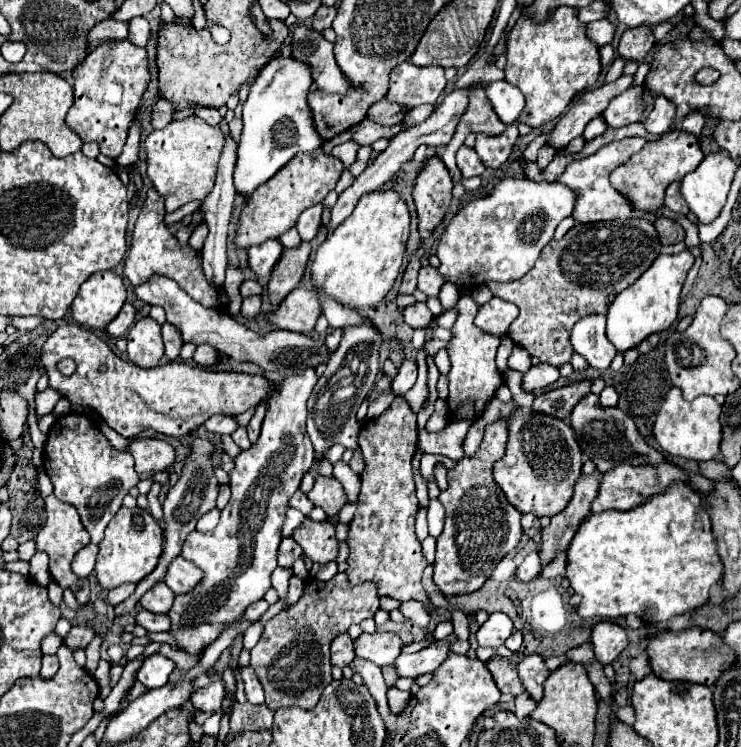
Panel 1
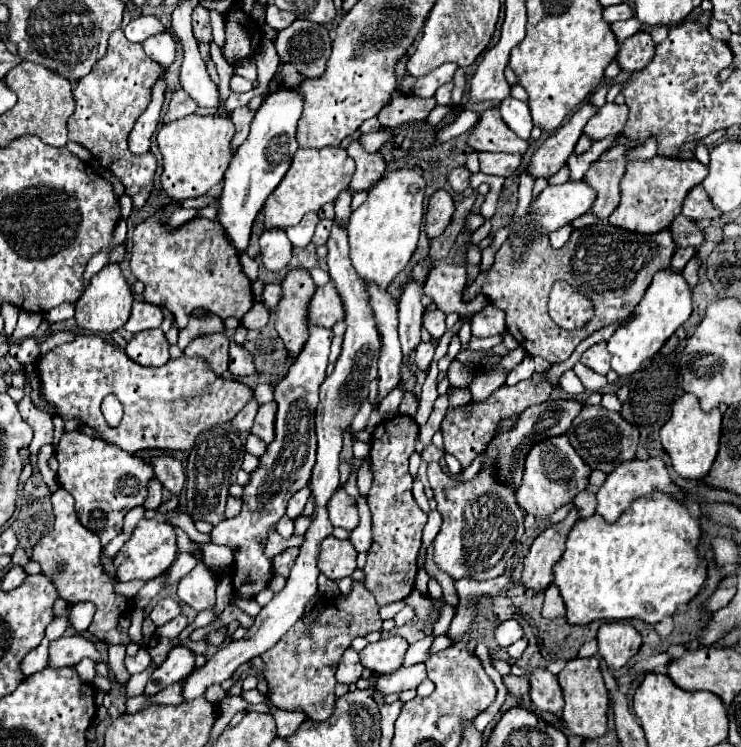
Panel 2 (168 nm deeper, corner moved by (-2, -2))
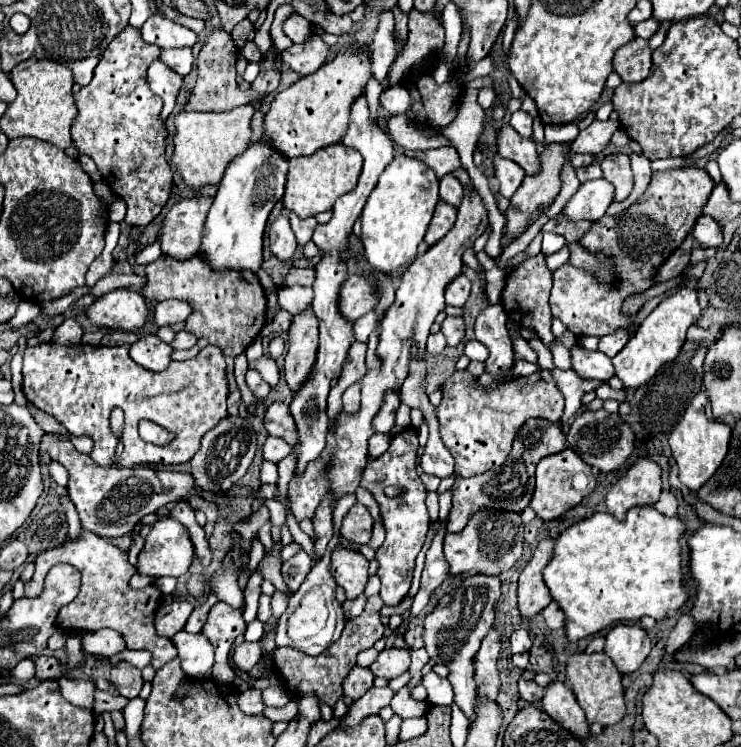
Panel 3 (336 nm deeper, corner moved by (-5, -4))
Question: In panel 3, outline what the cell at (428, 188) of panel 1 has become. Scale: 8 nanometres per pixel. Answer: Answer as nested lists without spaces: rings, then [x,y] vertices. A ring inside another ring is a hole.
[[[440,200],[436,204],[436,212],[434,212],[434,218],[430,222],[430,228],[426,232],[426,244],[436,244],[444,234],[448,234],[448,230],[452,228],[456,220],[456,208],[452,208],[452,204],[446,204],[444,200]]]

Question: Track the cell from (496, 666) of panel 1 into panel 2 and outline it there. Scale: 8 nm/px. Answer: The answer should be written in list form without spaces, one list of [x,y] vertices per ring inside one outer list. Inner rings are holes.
[[[505,676],[503,678],[507,690],[513,694],[513,696],[527,696],[529,694],[529,678],[527,676]]]

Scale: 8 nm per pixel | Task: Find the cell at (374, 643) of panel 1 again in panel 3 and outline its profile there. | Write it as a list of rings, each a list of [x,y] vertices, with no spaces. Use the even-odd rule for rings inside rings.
[[[386,648],[372,662],[370,670],[374,676],[382,676],[386,680],[404,674],[410,666],[410,654],[406,648]]]

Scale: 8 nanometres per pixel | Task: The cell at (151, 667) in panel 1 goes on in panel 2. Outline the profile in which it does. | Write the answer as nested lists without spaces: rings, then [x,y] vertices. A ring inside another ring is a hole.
[[[175,646],[169,652],[163,666],[151,674],[151,678],[145,686],[145,696],[153,696],[153,694],[161,692],[165,686],[187,678],[187,674],[191,674],[191,670],[195,670],[195,654],[187,646]]]

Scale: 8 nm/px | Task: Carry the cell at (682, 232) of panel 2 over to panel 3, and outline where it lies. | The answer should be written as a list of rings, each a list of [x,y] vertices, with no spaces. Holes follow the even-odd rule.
[[[700,216],[690,234],[698,244],[708,248],[718,248],[722,244],[722,230],[710,216]]]

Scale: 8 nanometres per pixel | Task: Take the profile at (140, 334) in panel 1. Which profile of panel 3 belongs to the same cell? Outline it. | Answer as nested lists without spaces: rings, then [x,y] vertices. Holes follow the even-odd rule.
[[[156,334],[142,336],[138,342],[130,346],[130,358],[152,372],[162,372],[170,364],[172,346],[162,342]]]

